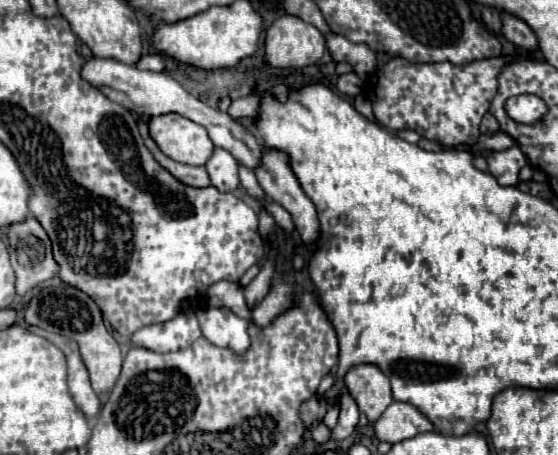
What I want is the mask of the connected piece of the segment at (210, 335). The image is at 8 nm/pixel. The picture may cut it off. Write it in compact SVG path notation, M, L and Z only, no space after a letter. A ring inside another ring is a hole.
M205 307L197 311L199 327L205 339L217 347L229 347L237 353L243 353L249 347L247 325L249 321L237 317L225 307Z

